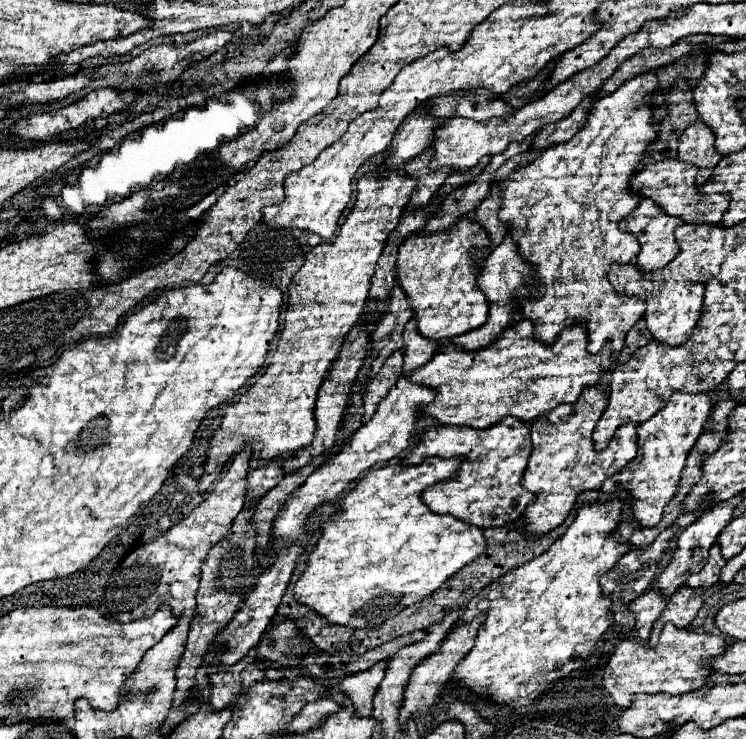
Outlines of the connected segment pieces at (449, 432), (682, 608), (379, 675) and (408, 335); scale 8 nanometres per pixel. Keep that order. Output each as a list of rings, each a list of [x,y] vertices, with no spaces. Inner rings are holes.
[[[504,418],[500,424],[486,430],[472,430],[470,426],[428,426],[422,430],[420,442],[406,454],[402,464],[420,464],[428,456],[452,458],[452,446],[458,446],[458,456],[464,460],[460,462],[456,476],[434,484],[420,494],[424,504],[428,504],[434,514],[450,514],[466,524],[476,524],[478,528],[504,526],[520,518],[524,508],[536,498],[520,484],[532,452],[528,426],[518,418]]]
[[[688,586],[680,588],[680,592],[676,592],[676,596],[668,600],[666,610],[654,622],[652,634],[648,640],[648,648],[654,648],[658,644],[658,636],[666,622],[672,622],[678,628],[686,628],[696,618],[700,606],[702,606],[702,592],[696,592],[694,588],[688,588]]]
[[[386,660],[374,664],[370,670],[350,674],[338,686],[332,686],[332,692],[346,694],[352,700],[358,716],[370,716],[372,698],[376,694],[376,688],[380,686],[380,680],[384,678],[384,672],[386,672]]]
[[[414,318],[406,324],[402,338],[404,338],[404,372],[410,372],[430,362],[430,358],[438,348],[436,340],[426,340],[424,336],[420,336],[420,330]]]

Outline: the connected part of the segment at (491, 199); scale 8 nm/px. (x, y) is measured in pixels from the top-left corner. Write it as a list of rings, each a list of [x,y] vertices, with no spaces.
[[[494,183],[492,192],[482,200],[482,204],[474,210],[474,218],[484,226],[484,230],[490,234],[490,240],[492,240],[492,248],[496,248],[502,240],[504,240],[504,234],[506,234],[506,224],[502,224],[498,220],[498,210],[500,210],[500,198],[498,193],[500,190],[499,183]]]

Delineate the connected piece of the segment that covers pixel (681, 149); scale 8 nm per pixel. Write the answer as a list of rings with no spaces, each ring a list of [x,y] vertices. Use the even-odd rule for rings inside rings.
[[[694,122],[682,132],[676,158],[694,164],[700,170],[712,170],[722,156],[714,150],[712,130],[704,122]]]

